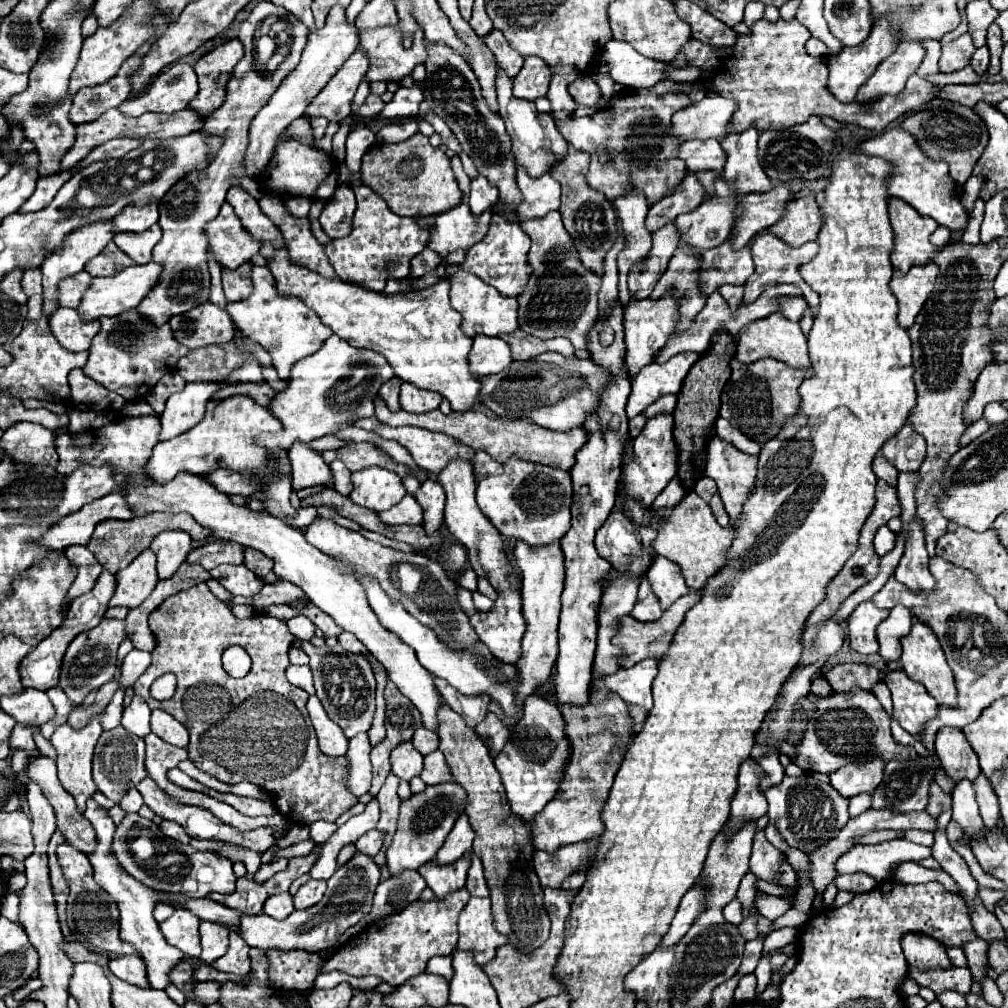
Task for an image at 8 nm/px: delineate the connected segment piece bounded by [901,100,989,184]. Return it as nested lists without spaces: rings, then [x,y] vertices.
[[[937,100],[933,104],[923,106],[919,112],[913,112],[901,122],[901,128],[907,130],[917,142],[923,154],[927,154],[933,160],[943,160],[949,164],[949,176],[957,184],[965,184],[971,176],[971,170],[975,166],[973,160],[979,160],[983,154],[989,134],[985,128],[985,122],[967,106],[961,104],[949,104],[945,100]]]

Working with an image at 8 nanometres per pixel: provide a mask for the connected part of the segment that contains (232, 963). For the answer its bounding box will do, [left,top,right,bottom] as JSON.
[211,930,251,976]

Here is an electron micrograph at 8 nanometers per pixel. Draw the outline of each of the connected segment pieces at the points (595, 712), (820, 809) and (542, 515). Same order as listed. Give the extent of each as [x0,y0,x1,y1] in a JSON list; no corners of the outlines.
[[531,694,633,852],[765,774,849,854],[477,458,573,546]]

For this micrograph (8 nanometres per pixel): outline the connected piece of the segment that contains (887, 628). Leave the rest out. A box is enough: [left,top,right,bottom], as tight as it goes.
[877,606,913,662]

